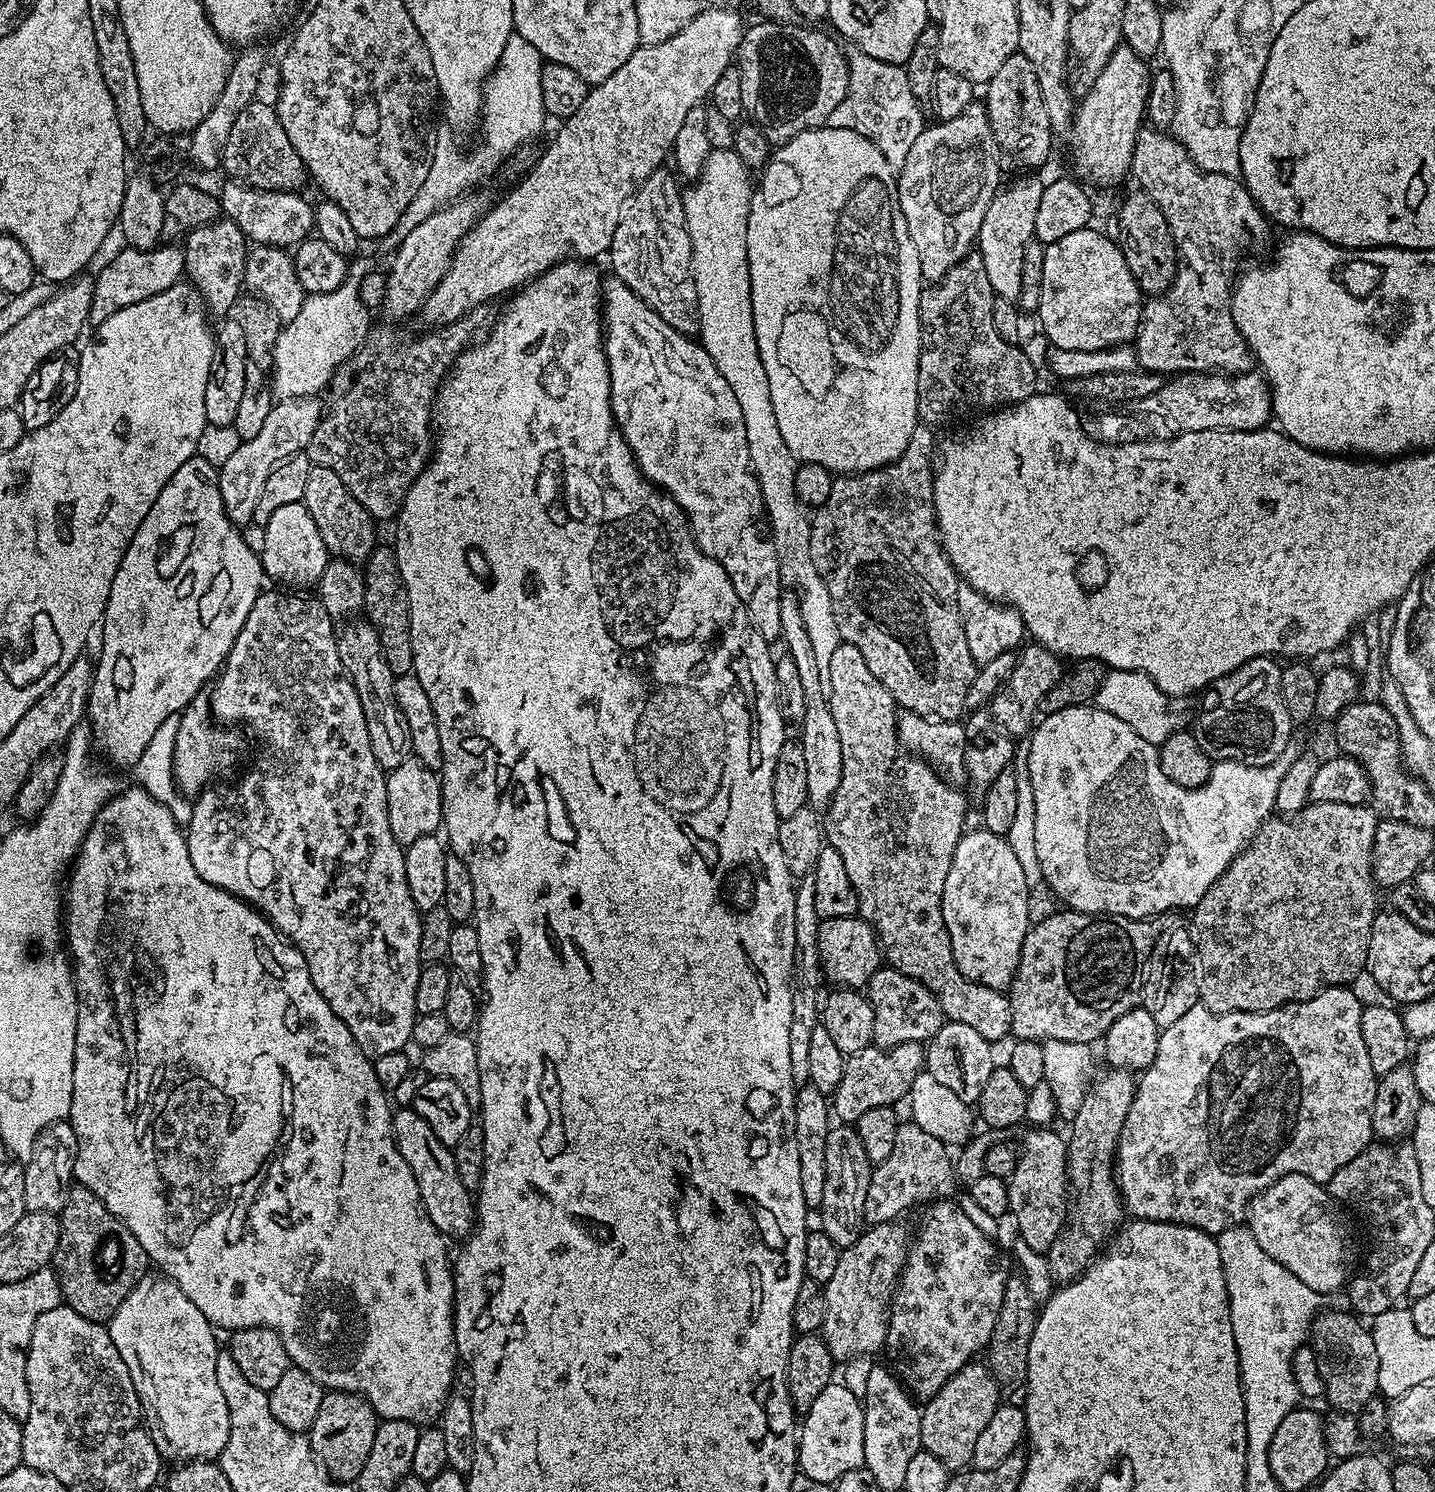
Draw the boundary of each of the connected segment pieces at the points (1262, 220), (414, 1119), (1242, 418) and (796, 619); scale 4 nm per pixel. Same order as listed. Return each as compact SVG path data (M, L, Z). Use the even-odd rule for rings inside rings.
M1151 126L1141 127L1134 142L1130 176L1140 183L1137 184L1139 191L1154 198L1158 210L1162 210L1162 218L1166 218L1166 226L1170 226L1170 234L1176 243L1178 263L1176 281L1170 289L1171 295L1198 302L1201 306L1231 305L1234 281L1238 276L1236 252L1246 251L1252 243L1262 243L1267 238L1270 227L1268 217L1261 212L1243 179L1217 172L1203 172L1190 158L1186 146L1179 144L1175 136Z
M400 1106L393 1111L392 1136L402 1158L406 1158L406 1166L414 1170L420 1201L430 1222L434 1222L436 1229L445 1237L467 1237L474 1227L476 1206L473 1193L468 1191L459 1177L453 1149L436 1137L434 1130L430 1130L428 1123L411 1106Z
M1256 370L1239 374L1176 374L1165 379L1164 385L1154 390L1154 394L1142 398L1138 408L1145 417L1157 416L1166 427L1172 428L1168 430L1177 433L1213 428L1212 408L1217 412L1215 423L1235 432L1253 432L1256 428L1265 427L1273 419L1272 393L1268 381Z
M781 595L783 643L788 643L787 655L794 658L798 666L798 675L802 678L802 690L806 690L806 714L799 721L800 736L798 742L802 746L802 755L806 757L806 794L808 804L817 810L827 809L834 794L838 790L838 782L842 780L842 738L838 738L838 725L834 722L834 714L828 705L826 685L818 678L818 662L814 659L814 649L810 646L810 638L806 635L806 626L802 626L802 610L800 601L795 595Z

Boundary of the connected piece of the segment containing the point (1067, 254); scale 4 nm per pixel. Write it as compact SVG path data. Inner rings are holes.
M1089 226L1082 230L1074 230L1074 234L1066 234L1066 238L1058 238L1058 242L1047 245L1044 249L1044 261L1042 262L1042 294L1038 311L1040 311L1040 324L1044 327L1044 336L1053 348L1062 350L1082 350L1083 352L1102 352L1117 346L1124 346L1135 337L1139 330L1140 317L1142 315L1142 293L1134 274L1130 274L1130 266L1126 266L1126 258L1121 245L1115 239L1103 236L1095 232L1095 227Z

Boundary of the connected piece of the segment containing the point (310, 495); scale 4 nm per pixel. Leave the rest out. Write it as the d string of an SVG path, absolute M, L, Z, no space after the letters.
M314 466L306 478L306 494L302 501L303 511L314 518L314 526L318 526L318 534L322 534L322 542L326 550L336 558L363 562L378 546L376 540L377 521L365 510L362 502L346 490L342 478L334 474L326 466Z

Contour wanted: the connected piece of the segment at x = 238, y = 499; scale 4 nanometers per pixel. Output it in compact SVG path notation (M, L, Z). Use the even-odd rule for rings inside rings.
M303 396L297 400L281 400L273 403L261 433L255 438L241 441L219 465L219 490L222 493L223 508L232 523L237 526L249 525L254 509L258 506L266 480L282 461L294 453L305 451L322 415L322 404L317 397Z

